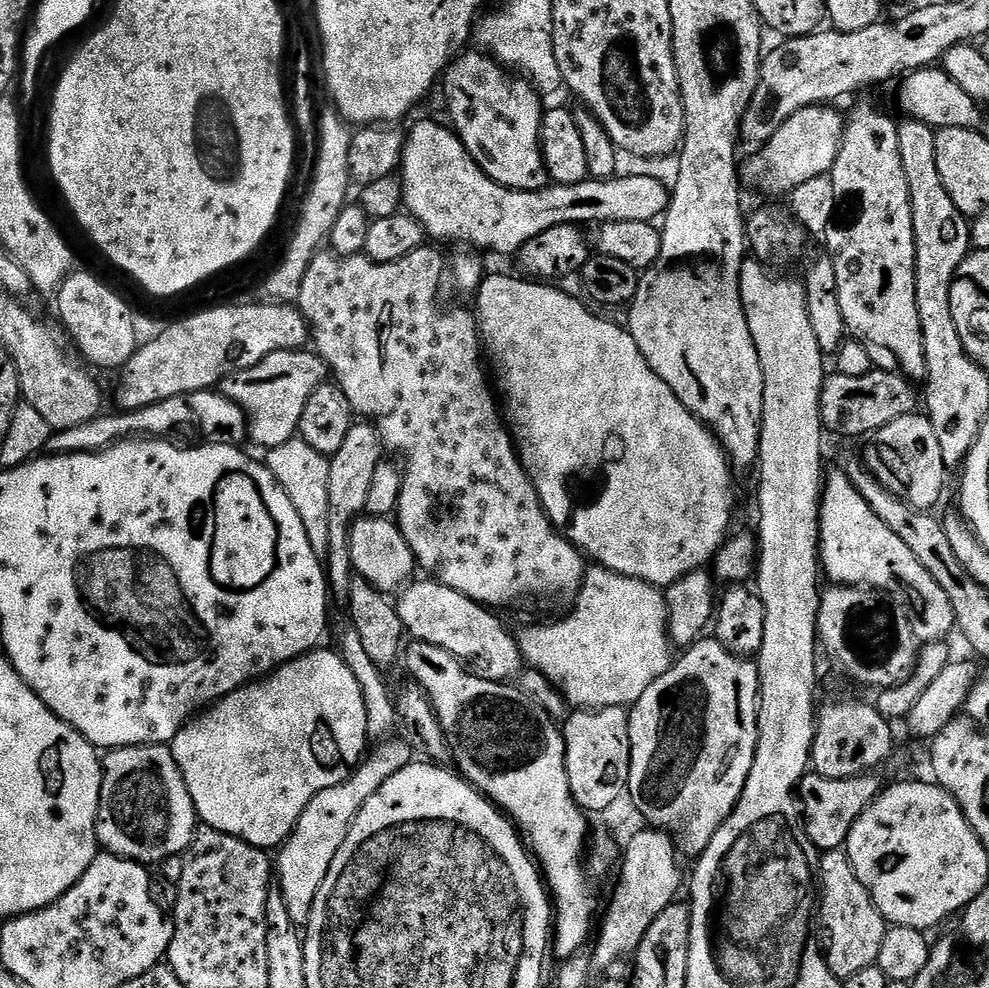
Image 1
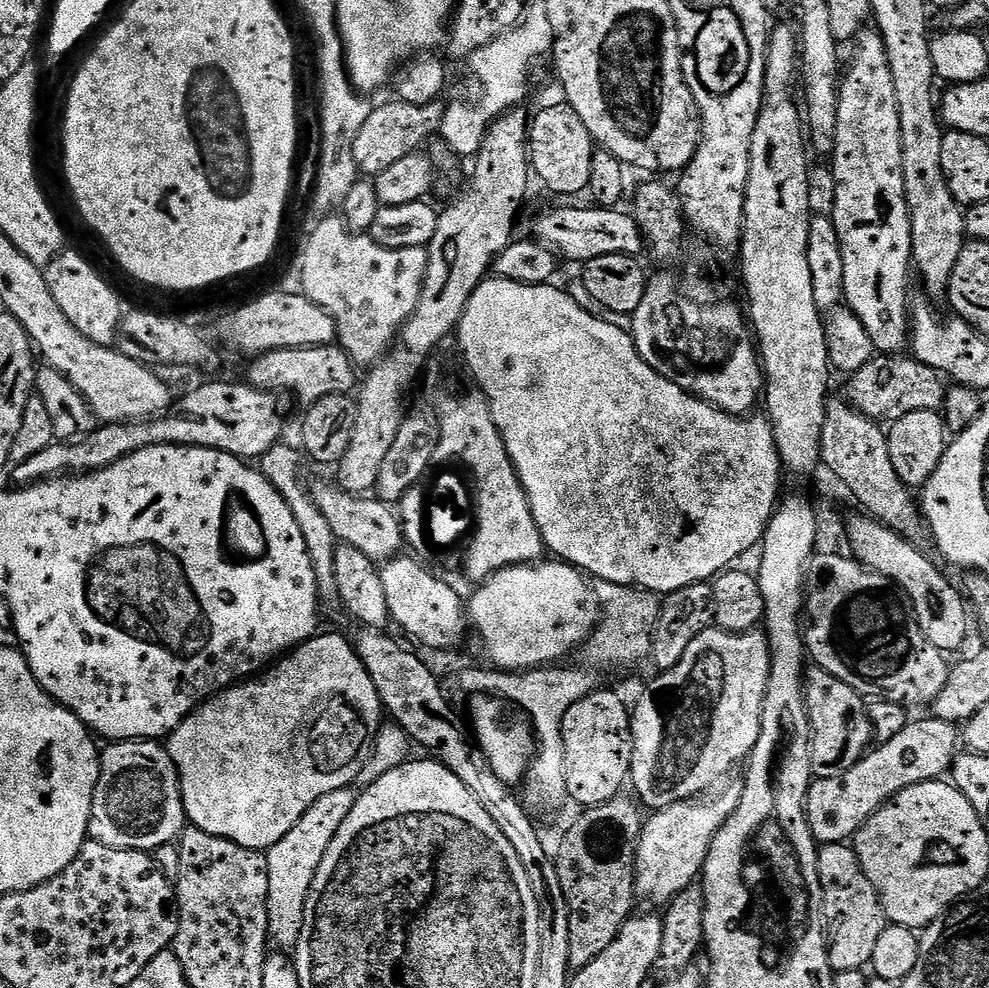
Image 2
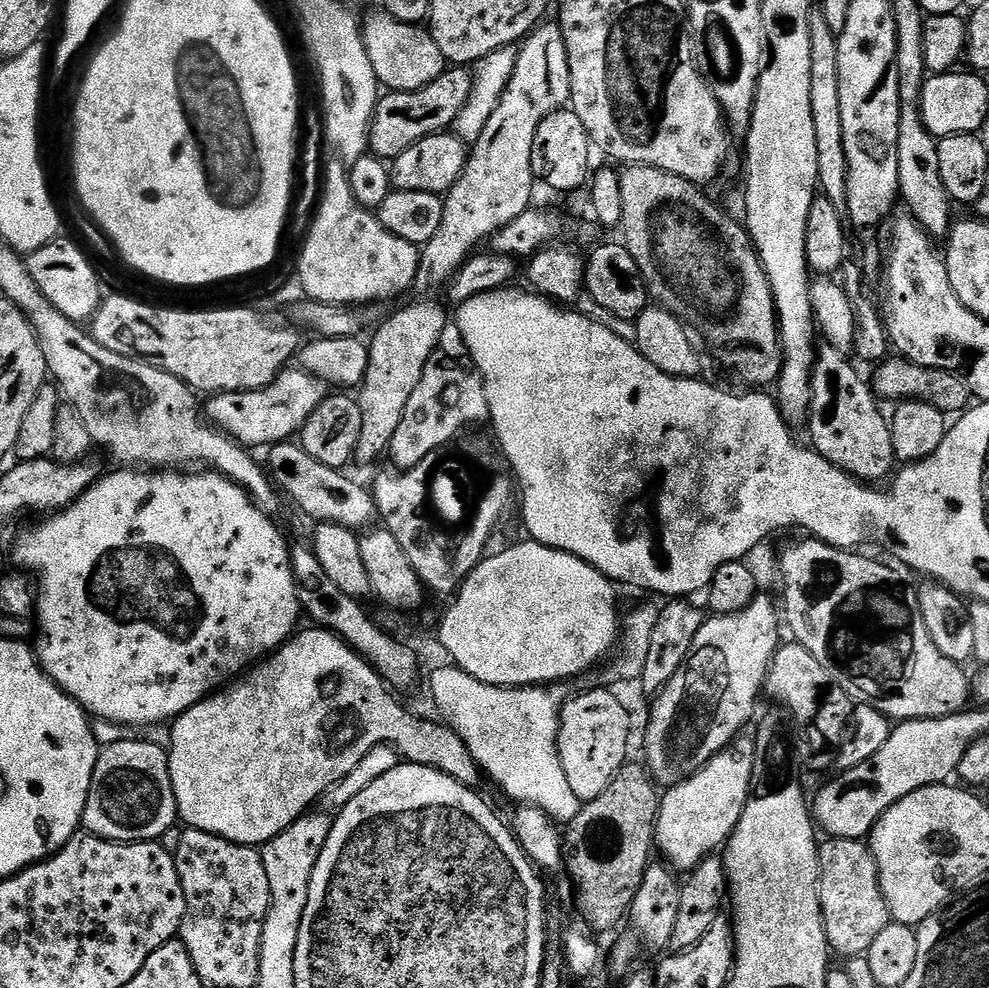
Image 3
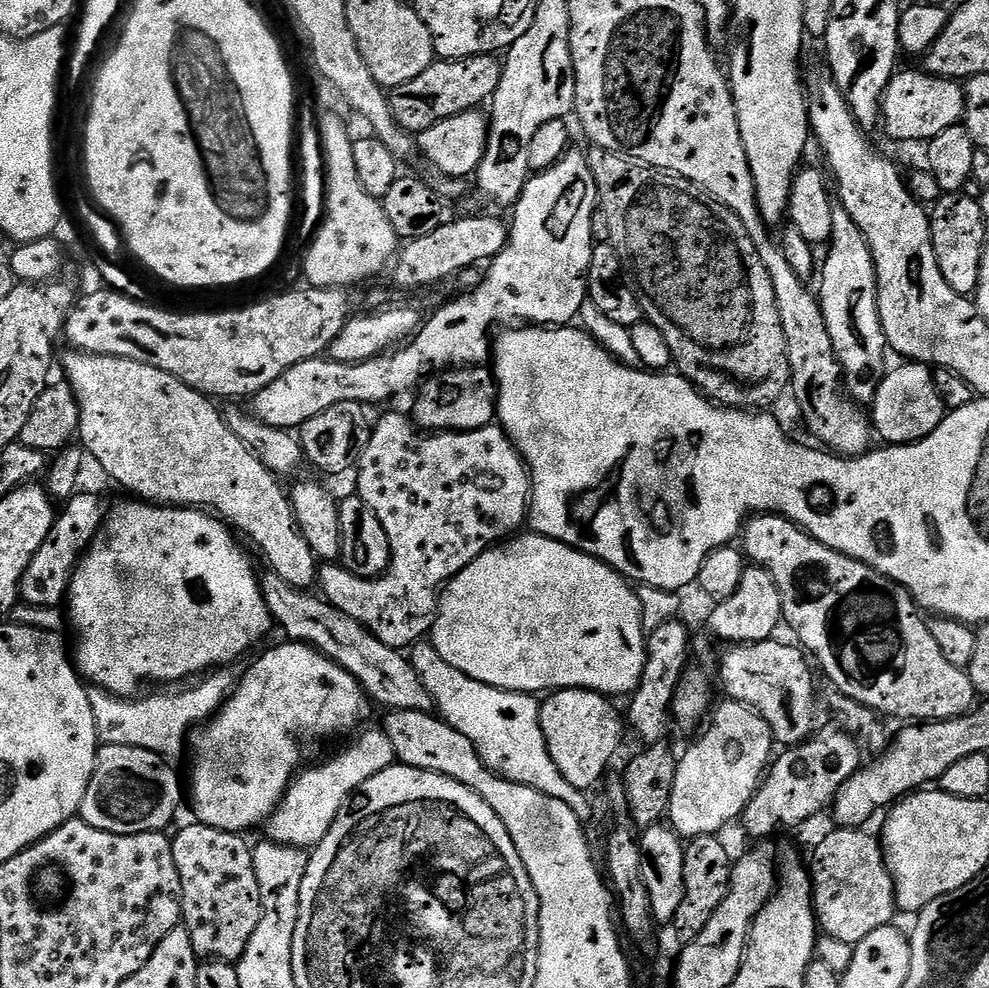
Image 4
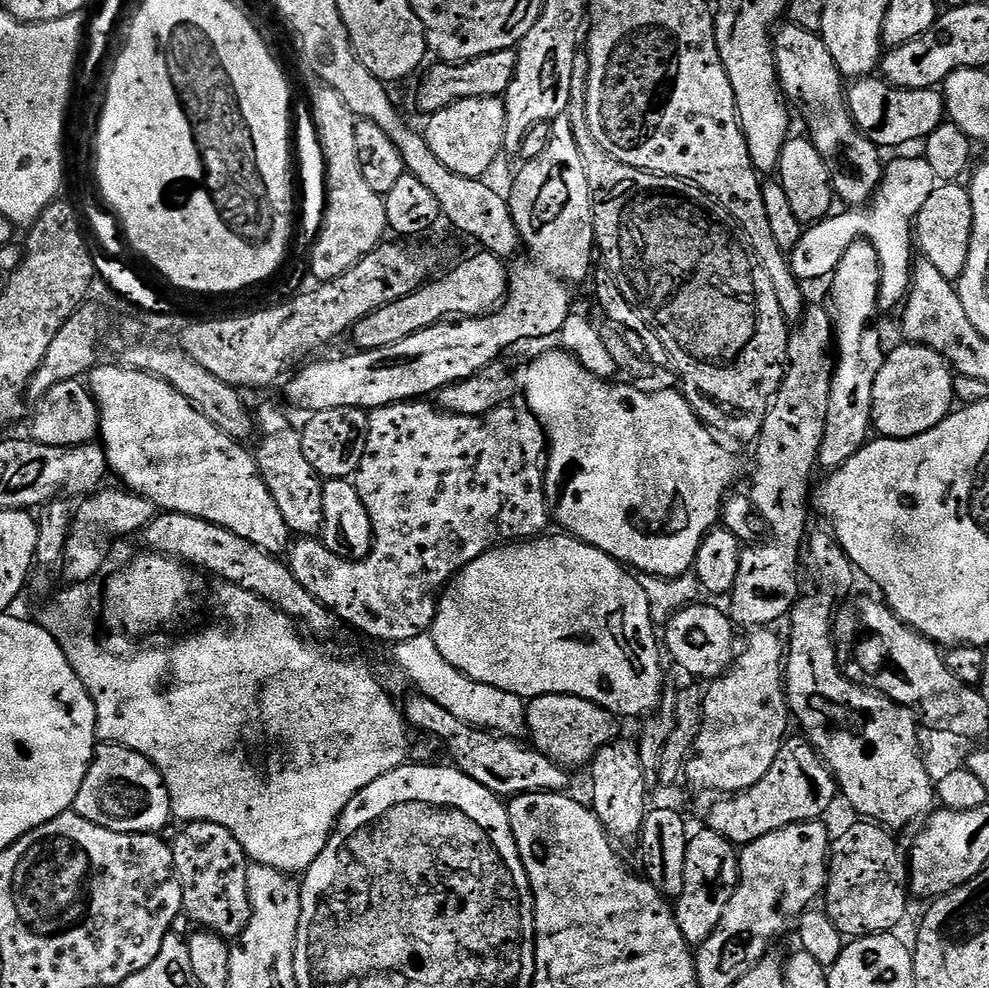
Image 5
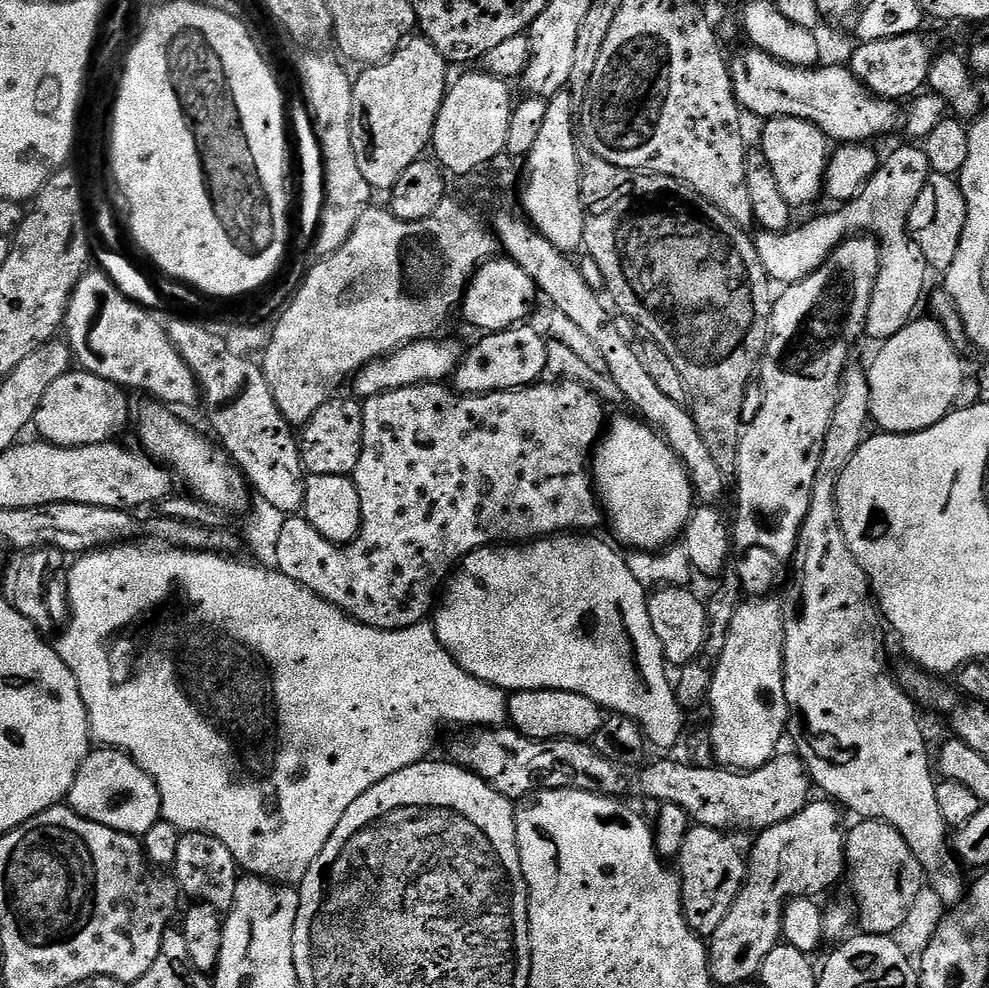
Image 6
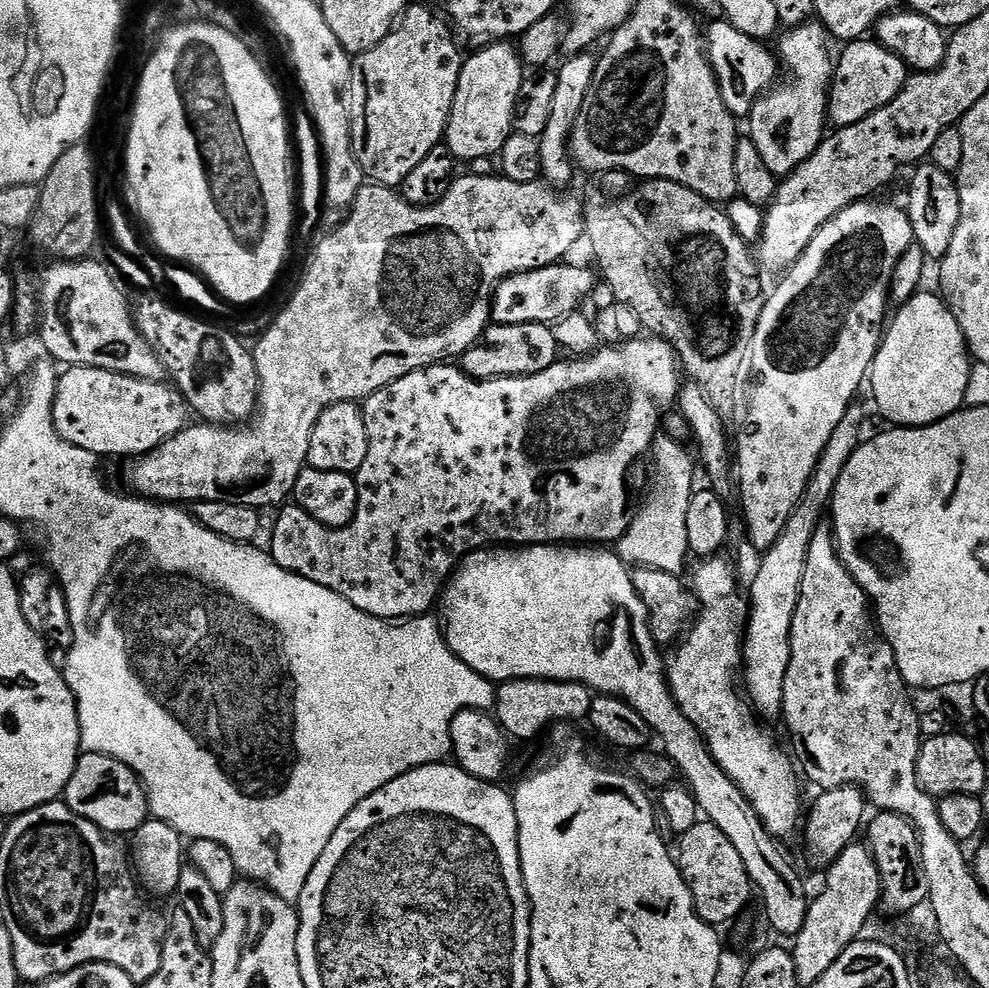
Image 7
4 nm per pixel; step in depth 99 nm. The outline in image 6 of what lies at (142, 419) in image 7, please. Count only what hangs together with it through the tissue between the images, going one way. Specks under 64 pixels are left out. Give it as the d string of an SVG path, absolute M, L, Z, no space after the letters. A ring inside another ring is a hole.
M69 370L46 390L42 406L38 406L34 428L40 431L41 441L57 444L63 448L94 446L115 441L124 427L129 427L129 393L120 385L110 382L93 372Z

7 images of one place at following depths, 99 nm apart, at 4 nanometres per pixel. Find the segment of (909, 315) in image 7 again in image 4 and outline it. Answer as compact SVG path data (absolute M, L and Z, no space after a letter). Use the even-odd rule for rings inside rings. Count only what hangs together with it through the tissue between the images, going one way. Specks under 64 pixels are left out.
M915 362L901 363L901 368L896 368L887 373L884 379L880 381L875 398L870 405L870 419L877 437L880 436L885 445L893 444L913 444L922 438L926 438L935 430L946 415L946 405L940 397L940 392L936 388L936 378L933 369L926 364L917 364Z

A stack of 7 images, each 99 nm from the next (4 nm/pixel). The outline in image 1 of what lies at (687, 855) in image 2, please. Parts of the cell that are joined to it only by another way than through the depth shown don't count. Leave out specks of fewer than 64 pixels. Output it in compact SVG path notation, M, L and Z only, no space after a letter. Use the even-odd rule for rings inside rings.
M645 830L623 849L618 864L620 881L616 884L612 905L604 916L604 925L601 928L599 925L595 937L596 949L590 952L593 969L612 968L623 956L631 957L635 953L646 930L650 930L650 922L654 922L654 918L658 918L658 914L662 914L662 910L677 899L676 891L680 888L679 859L681 857L672 837L659 830Z

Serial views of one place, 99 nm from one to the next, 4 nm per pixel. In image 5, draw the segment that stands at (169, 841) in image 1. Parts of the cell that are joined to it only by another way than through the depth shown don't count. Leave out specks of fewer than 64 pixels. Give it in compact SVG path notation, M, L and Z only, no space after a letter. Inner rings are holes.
M101 743L92 756L74 811L82 818L115 832L163 833L173 819L172 803L162 774L142 754L121 744Z

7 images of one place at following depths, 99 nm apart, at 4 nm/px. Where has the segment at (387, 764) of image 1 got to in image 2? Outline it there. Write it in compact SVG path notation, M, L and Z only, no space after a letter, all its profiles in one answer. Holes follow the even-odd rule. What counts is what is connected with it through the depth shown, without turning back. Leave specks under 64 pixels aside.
M355 787L334 790L334 794L326 794L318 798L302 818L273 848L267 849L268 877L268 934L269 937L281 940L288 946L295 946L300 937L302 922L306 918L306 898L310 894L310 886L318 874L318 866L322 866L322 858L326 850L330 850L330 842L338 834L346 814L354 810L354 802L358 795Z

